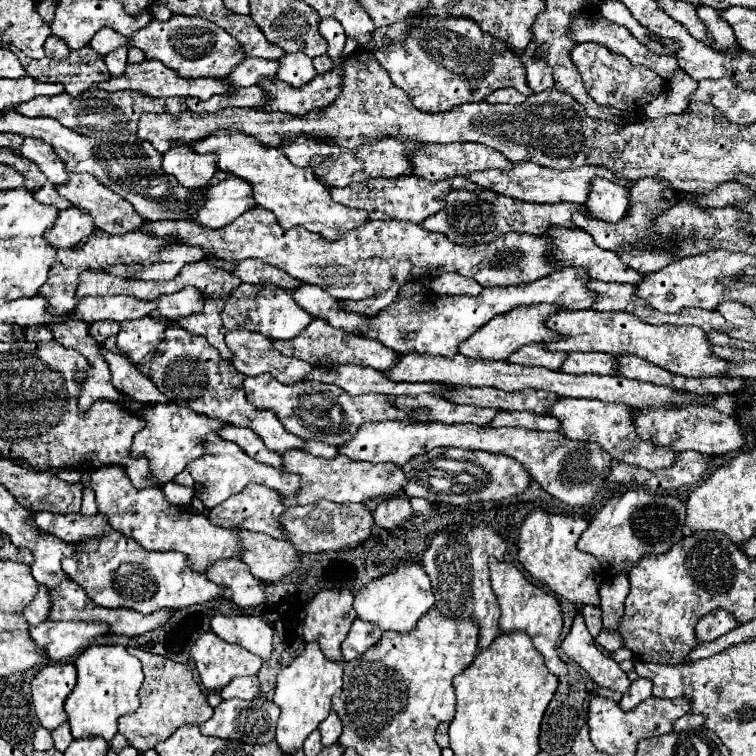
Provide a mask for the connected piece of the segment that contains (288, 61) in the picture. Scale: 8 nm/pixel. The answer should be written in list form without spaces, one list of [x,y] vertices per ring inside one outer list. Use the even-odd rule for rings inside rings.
[[[285,54],[279,60],[277,78],[287,84],[293,84],[295,88],[311,82],[315,78],[315,68],[311,64],[311,58],[307,58],[305,54]]]

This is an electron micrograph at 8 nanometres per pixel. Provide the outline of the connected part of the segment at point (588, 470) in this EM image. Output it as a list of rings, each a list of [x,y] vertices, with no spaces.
[[[365,422],[359,426],[357,434],[339,446],[339,452],[351,460],[359,462],[393,462],[403,466],[407,460],[419,454],[427,454],[433,448],[465,448],[465,450],[485,450],[489,454],[505,454],[523,464],[533,480],[537,480],[543,490],[553,498],[569,506],[585,506],[593,500],[597,488],[605,482],[611,466],[611,456],[603,452],[601,446],[593,442],[569,440],[559,432],[537,432],[527,428],[499,428],[489,430],[475,424],[441,424],[441,422]]]

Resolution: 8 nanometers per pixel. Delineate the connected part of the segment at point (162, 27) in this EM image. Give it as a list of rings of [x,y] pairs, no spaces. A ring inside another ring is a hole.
[[[173,14],[167,22],[151,22],[151,26],[129,36],[129,46],[143,50],[147,60],[159,60],[181,78],[223,78],[245,58],[239,42],[223,32],[223,28],[199,16],[185,14]]]

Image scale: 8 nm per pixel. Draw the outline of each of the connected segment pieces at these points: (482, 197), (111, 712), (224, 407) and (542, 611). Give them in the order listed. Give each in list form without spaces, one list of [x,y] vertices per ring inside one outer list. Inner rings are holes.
[[[451,190],[445,198],[443,210],[433,214],[431,218],[425,218],[421,224],[429,232],[439,232],[447,236],[451,242],[461,244],[461,246],[477,246],[477,244],[489,244],[507,232],[517,232],[517,234],[537,234],[541,236],[543,230],[551,226],[565,226],[565,228],[575,228],[571,222],[571,216],[575,210],[581,210],[587,214],[585,206],[575,206],[569,202],[559,202],[559,204],[529,204],[529,202],[519,202],[515,198],[507,198],[503,194],[491,192],[491,190]]]
[[[91,644],[75,658],[77,668],[77,684],[73,692],[65,700],[65,712],[69,716],[71,734],[79,738],[79,728],[87,728],[85,734],[115,734],[117,732],[117,718],[121,714],[129,714],[139,706],[137,690],[143,684],[143,670],[141,662],[131,656],[119,644]],[[77,714],[83,714],[77,728]],[[105,730],[105,732],[93,732]]]
[[[169,324],[165,328],[163,340],[159,342],[153,354],[149,354],[145,360],[137,364],[137,370],[143,376],[151,378],[157,390],[165,394],[169,402],[185,406],[207,418],[217,418],[225,424],[251,428],[273,452],[281,454],[287,448],[301,448],[301,438],[289,434],[273,412],[259,410],[245,400],[243,392],[245,376],[239,374],[235,368],[231,368],[231,362],[221,358],[219,352],[203,336],[185,332],[179,324]]]
[[[491,558],[489,562],[491,568],[491,586],[493,592],[499,600],[501,606],[501,618],[499,618],[499,628],[501,632],[513,632],[521,630],[531,636],[535,648],[543,654],[545,664],[549,672],[553,672],[557,678],[567,674],[567,664],[559,658],[557,654],[557,642],[563,630],[563,620],[561,620],[561,606],[553,594],[547,594],[543,588],[531,584],[513,564],[509,562],[499,562]]]

